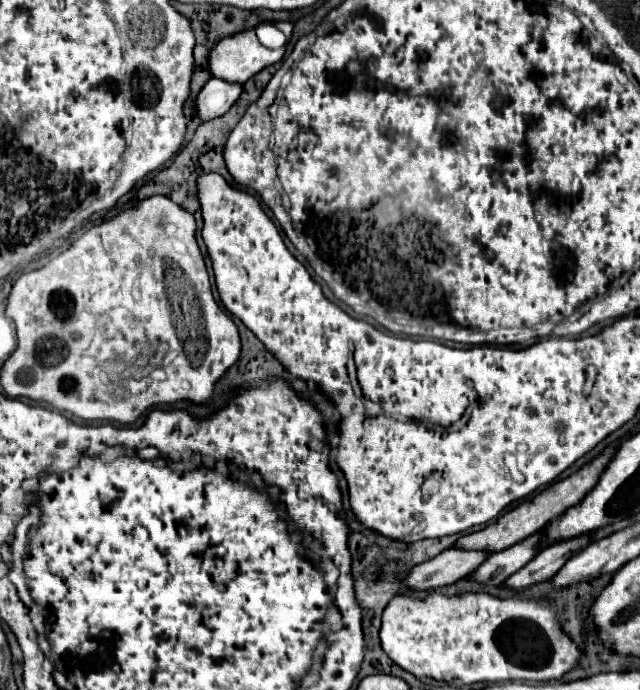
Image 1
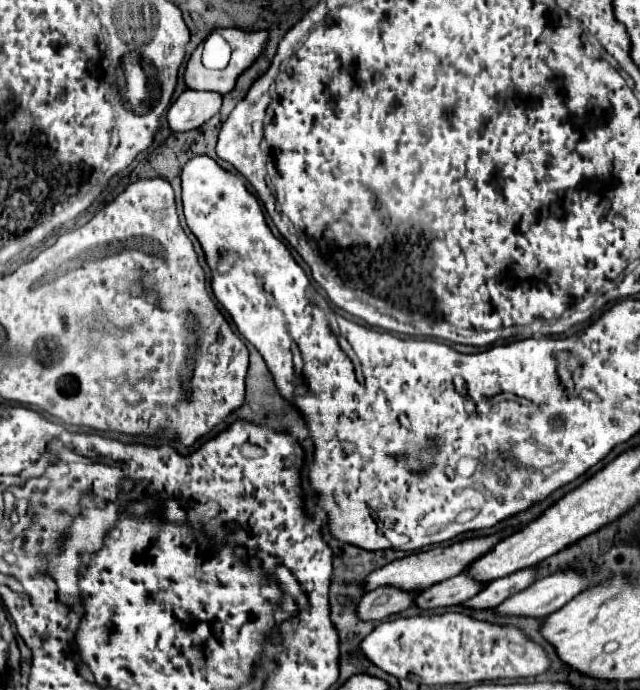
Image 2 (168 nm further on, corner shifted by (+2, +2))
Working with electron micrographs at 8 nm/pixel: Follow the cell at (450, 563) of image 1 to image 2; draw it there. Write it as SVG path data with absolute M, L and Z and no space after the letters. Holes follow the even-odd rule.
M392 588L366 592L356 606L356 616L362 622L370 622L370 620L384 620L392 614L400 614L412 604L414 594L416 592L404 594L402 590L392 590Z

